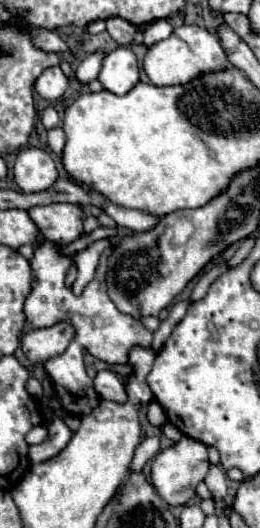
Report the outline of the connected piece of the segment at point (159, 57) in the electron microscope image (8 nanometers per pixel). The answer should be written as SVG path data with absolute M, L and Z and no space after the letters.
M179 26L173 30L173 34L167 40L161 40L153 44L143 60L143 70L149 76L149 82L155 86L177 86L177 84L187 84L195 80L201 74L207 72L221 72L227 70L231 62L225 56L225 50L219 42L219 38L205 28L199 26Z

